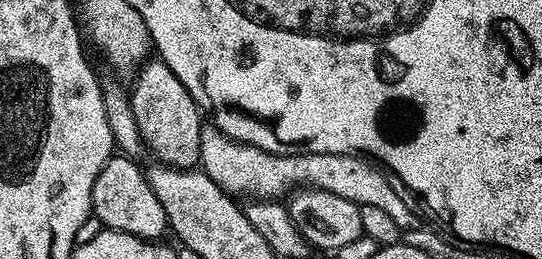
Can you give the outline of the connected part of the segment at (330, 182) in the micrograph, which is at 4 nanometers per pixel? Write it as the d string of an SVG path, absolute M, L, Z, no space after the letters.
M206 126L203 127L202 141L200 142L200 168L201 171L208 174L208 178L212 178L212 182L219 184L225 192L230 193L230 195L235 198L250 196L246 198L253 198L254 200L273 200L275 198L282 198L282 195L285 197L287 194L293 193L296 186L309 186L314 190L335 192L336 194L340 194L340 198L348 198L360 206L372 206L376 210L382 211L384 214L389 214L389 216L404 230L409 230L415 227L416 224L414 213L411 212L405 200L402 199L402 196L394 192L394 187L386 180L386 175L375 167L371 161L361 156L320 155L315 152L309 154L265 152L259 148L254 148L250 144L241 144L238 140L228 138L219 128Z

